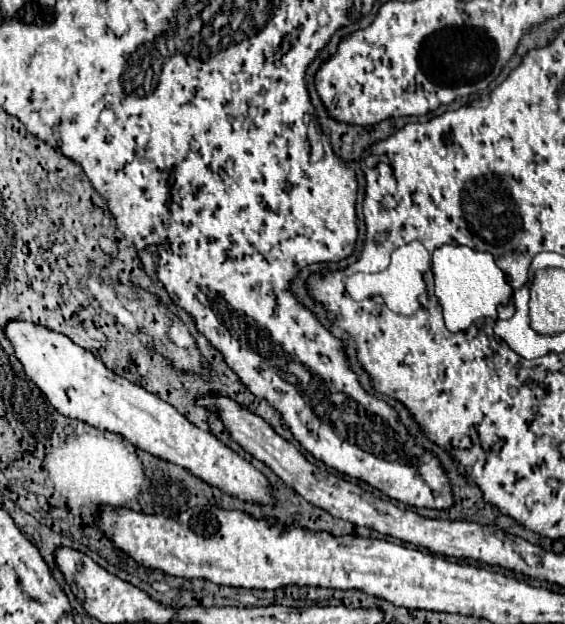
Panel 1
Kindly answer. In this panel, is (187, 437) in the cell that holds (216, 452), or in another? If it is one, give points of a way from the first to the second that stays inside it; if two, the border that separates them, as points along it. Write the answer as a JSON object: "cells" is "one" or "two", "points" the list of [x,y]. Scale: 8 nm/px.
{"cells":"one","points":[[200,434]]}

